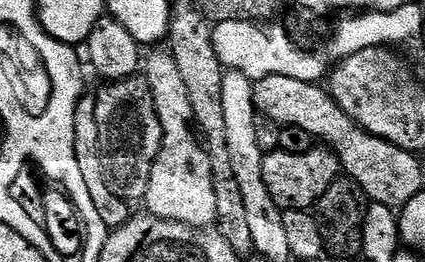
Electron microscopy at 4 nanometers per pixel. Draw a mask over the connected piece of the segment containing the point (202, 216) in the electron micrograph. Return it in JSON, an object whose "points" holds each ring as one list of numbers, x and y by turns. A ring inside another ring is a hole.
{"points":[[170,50,152,51,155,52,145,59,145,78,147,84,153,89,163,130,163,140,161,150,157,153,157,161,153,165,153,173,149,177,146,210,169,221,194,227,211,227,218,220,211,152,201,142,193,126,195,117,193,105,189,101,189,89,185,85,184,78,181,77,181,69,177,69,177,61]]}

